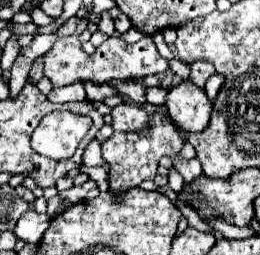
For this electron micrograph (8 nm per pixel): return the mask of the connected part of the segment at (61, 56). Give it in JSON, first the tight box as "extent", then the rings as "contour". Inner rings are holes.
{"extent":[42,36,168,88],"contour":[[[78,36],[58,38],[56,44],[42,56],[44,58],[44,76],[50,78],[54,88],[72,84],[72,82],[94,82],[106,84],[110,80],[128,80],[148,74],[162,74],[168,68],[168,60],[160,56],[152,36],[144,36],[142,40],[128,44],[120,36],[110,36],[94,54],[86,54],[80,46]]]}

